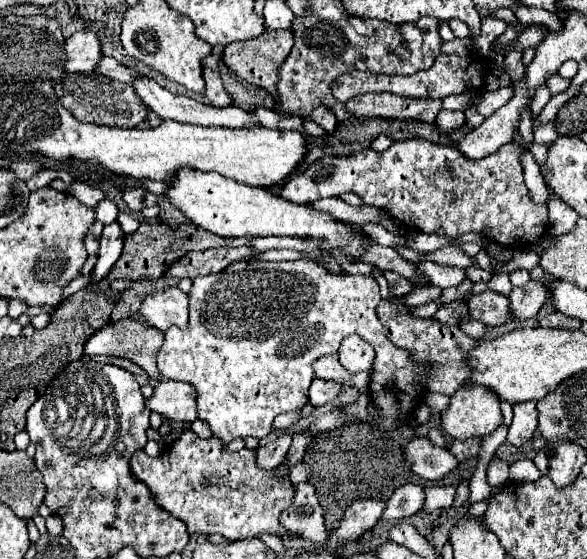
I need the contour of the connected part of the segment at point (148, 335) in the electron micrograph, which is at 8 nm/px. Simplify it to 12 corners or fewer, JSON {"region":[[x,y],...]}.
{"region":[[137,320],[107,324],[85,354],[121,356],[159,380],[163,332]]}

